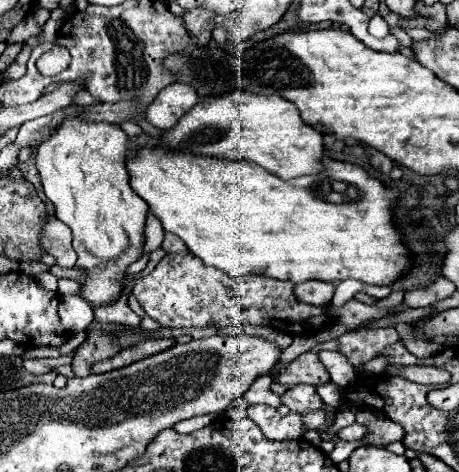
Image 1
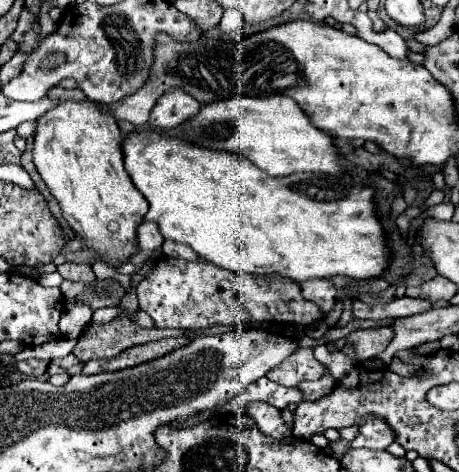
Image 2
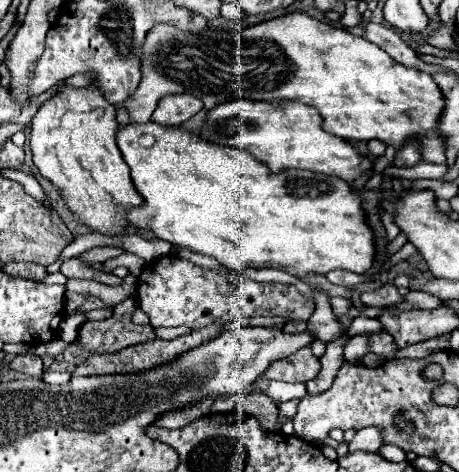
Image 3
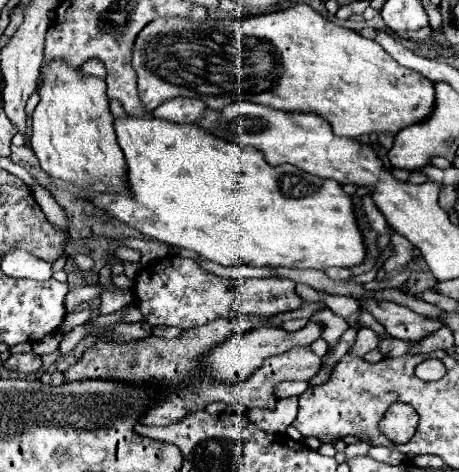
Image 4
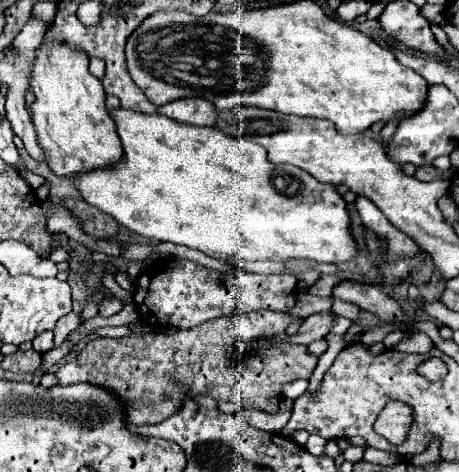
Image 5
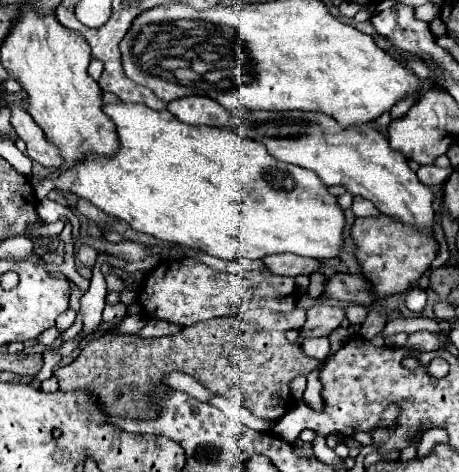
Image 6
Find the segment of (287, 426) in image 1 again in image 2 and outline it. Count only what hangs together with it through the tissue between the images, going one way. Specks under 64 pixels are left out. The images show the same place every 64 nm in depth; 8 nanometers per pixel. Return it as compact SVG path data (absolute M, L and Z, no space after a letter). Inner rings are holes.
M248 402L248 416L252 416L266 436L272 438L286 438L292 436L292 428L288 428L282 420L282 414L266 402Z

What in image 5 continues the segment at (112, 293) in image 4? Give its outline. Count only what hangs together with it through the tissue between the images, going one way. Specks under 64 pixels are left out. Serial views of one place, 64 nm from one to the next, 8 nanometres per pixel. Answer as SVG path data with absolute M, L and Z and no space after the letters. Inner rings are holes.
M104 298L102 304L100 304L100 314L102 316L114 316L114 314L118 314L122 310L122 306L124 304L118 298Z

